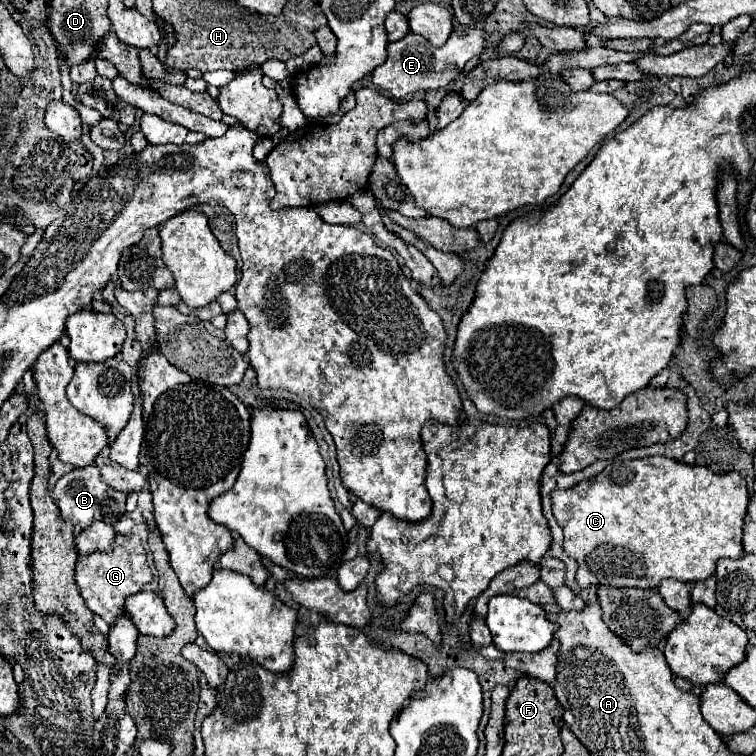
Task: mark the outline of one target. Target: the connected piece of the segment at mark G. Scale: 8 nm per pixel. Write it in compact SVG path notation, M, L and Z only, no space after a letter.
M115 534L113 546L107 552L93 552L87 556L79 556L75 566L75 582L85 598L85 604L91 612L101 616L109 626L115 624L115 620L125 614L125 598L139 592L145 584L153 580L151 568L147 564L147 554L141 544L141 538L131 534Z

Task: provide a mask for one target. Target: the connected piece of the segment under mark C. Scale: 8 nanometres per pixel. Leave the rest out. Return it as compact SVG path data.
M649 456L641 460L627 460L627 462L611 462L599 476L589 478L579 482L577 486L569 490L555 490L553 492L553 516L557 518L557 524L563 528L565 540L563 540L563 550L579 562L577 570L577 582L581 588L589 588L591 584L611 584L617 588L657 588L661 580L665 578L675 578L681 582L697 582L705 580L715 574L717 560L721 558L741 558L743 556L743 518L747 516L747 506L749 506L749 490L745 484L745 478L739 472L729 472L729 474L715 474L707 466L689 466L673 458L665 456Z

